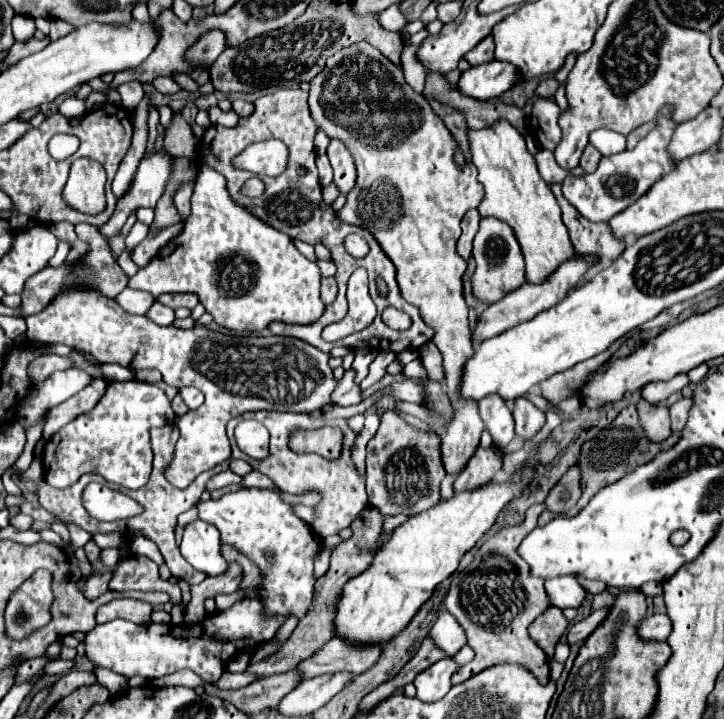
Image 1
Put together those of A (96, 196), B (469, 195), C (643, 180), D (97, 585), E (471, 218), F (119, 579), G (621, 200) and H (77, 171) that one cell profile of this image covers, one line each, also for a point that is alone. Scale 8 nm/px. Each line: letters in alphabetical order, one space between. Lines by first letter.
A H
B
C G
D
E
F

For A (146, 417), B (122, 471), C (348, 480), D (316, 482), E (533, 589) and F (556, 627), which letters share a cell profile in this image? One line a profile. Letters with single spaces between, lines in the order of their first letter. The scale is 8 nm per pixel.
A B
C D
E
F

